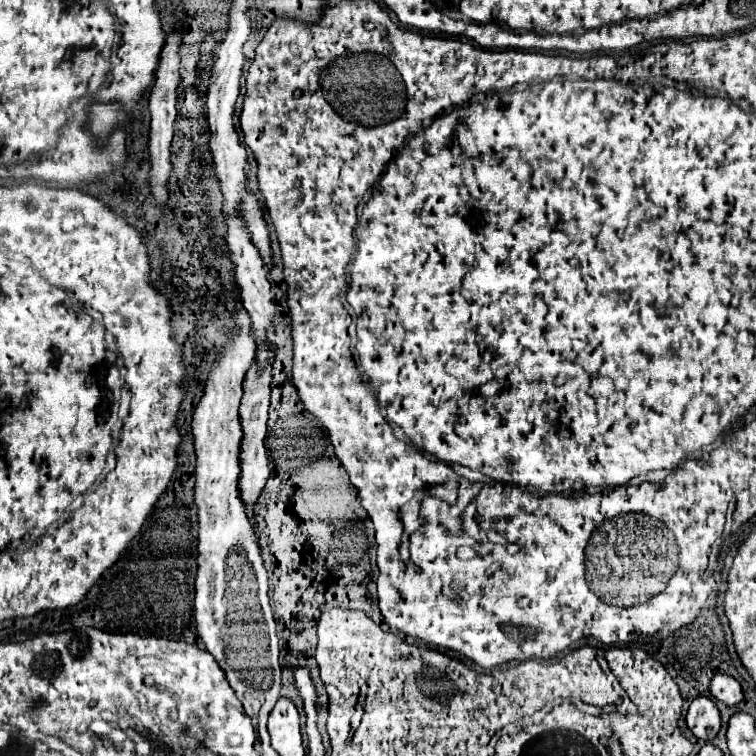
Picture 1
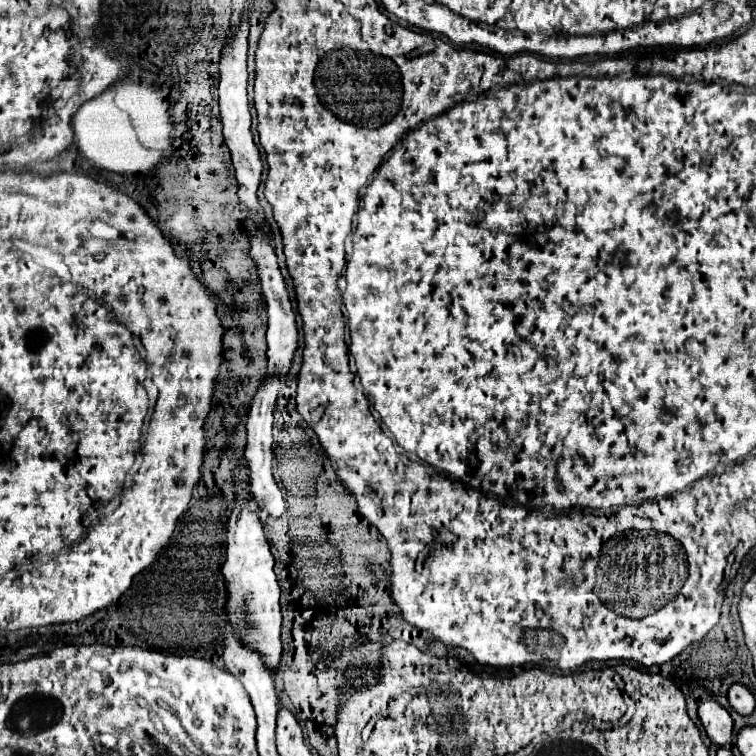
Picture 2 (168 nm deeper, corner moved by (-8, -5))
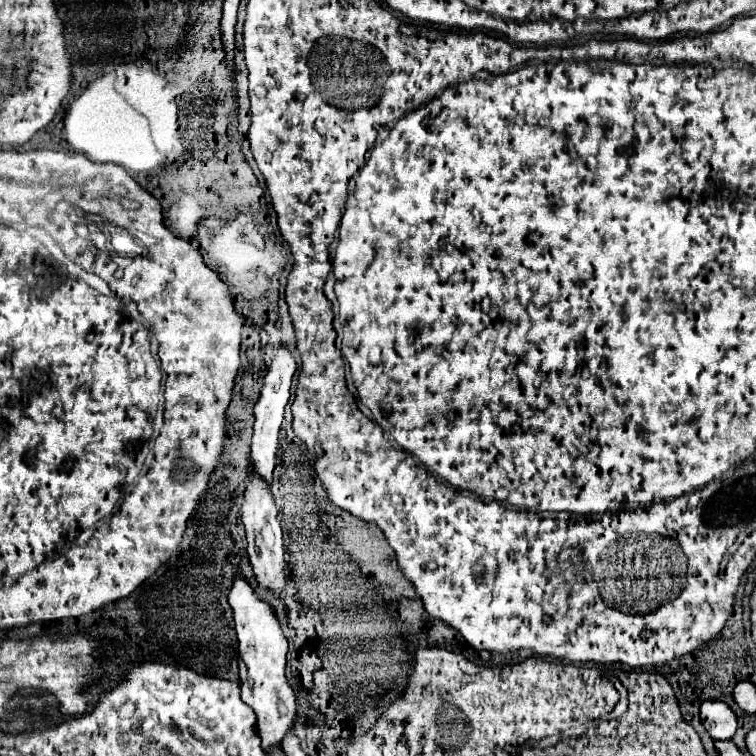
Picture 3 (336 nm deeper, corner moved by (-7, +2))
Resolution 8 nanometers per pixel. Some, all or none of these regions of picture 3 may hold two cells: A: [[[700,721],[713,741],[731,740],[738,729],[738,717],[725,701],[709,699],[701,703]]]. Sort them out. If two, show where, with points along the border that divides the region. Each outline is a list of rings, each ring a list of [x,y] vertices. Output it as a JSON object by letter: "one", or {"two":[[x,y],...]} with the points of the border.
{"A":"one"}

